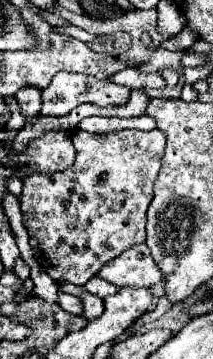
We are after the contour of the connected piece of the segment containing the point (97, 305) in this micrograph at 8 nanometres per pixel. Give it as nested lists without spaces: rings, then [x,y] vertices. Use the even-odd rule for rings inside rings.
[[[60,282],[60,284],[58,284],[58,290],[60,290],[60,292],[66,290],[66,294],[74,294],[74,296],[78,296],[78,298],[82,300],[82,304],[84,304],[84,318],[92,320],[92,318],[102,316],[102,312],[104,312],[104,302],[102,302],[98,296],[92,296],[90,292],[86,292],[84,286],[80,288],[80,286],[74,286],[74,284],[70,284],[70,282]]]

